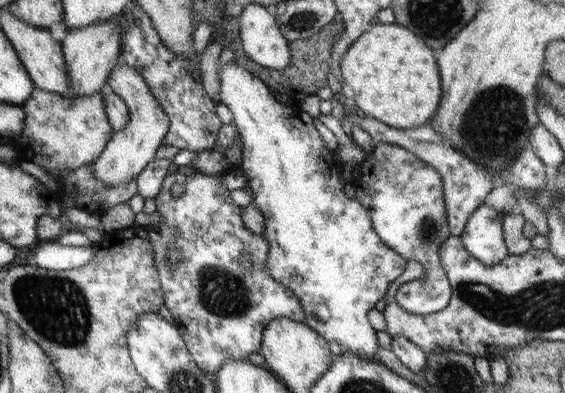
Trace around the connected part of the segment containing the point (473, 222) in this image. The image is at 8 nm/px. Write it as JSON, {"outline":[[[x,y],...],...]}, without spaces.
{"outline":[[[485,203],[468,218],[460,239],[464,247],[483,264],[493,266],[511,254],[503,222],[504,214]]]}

